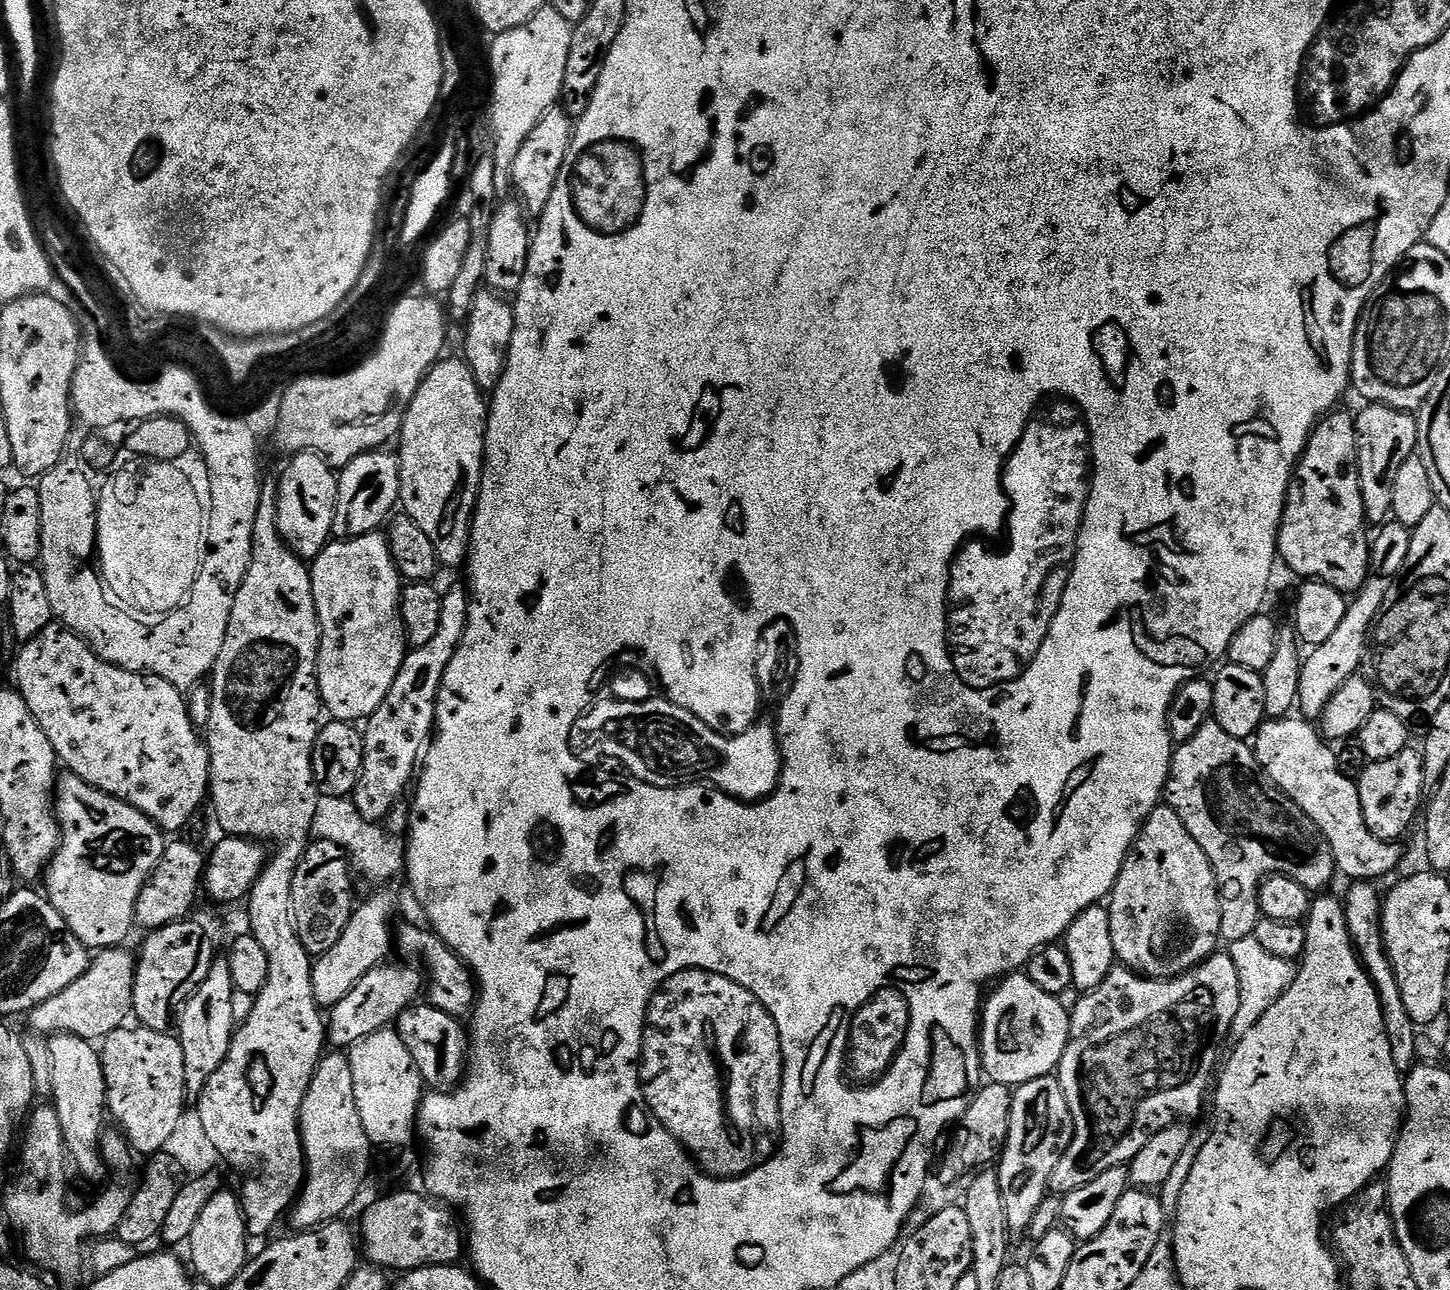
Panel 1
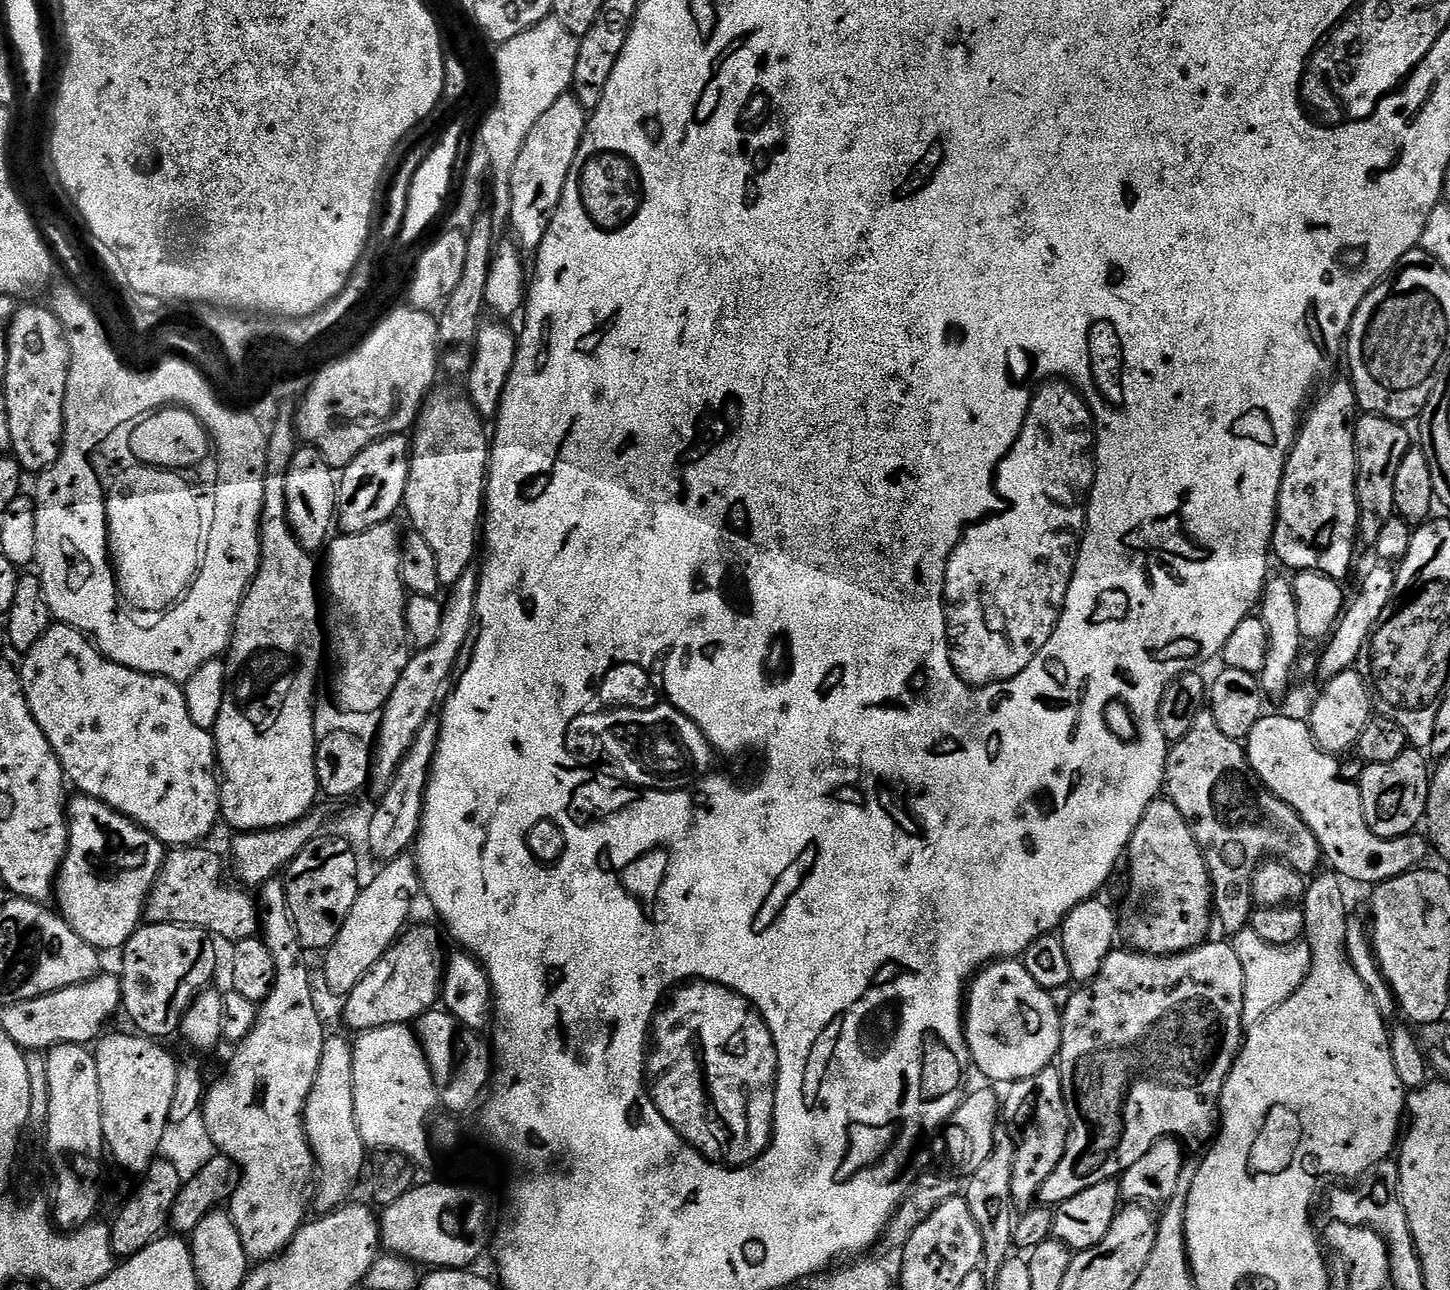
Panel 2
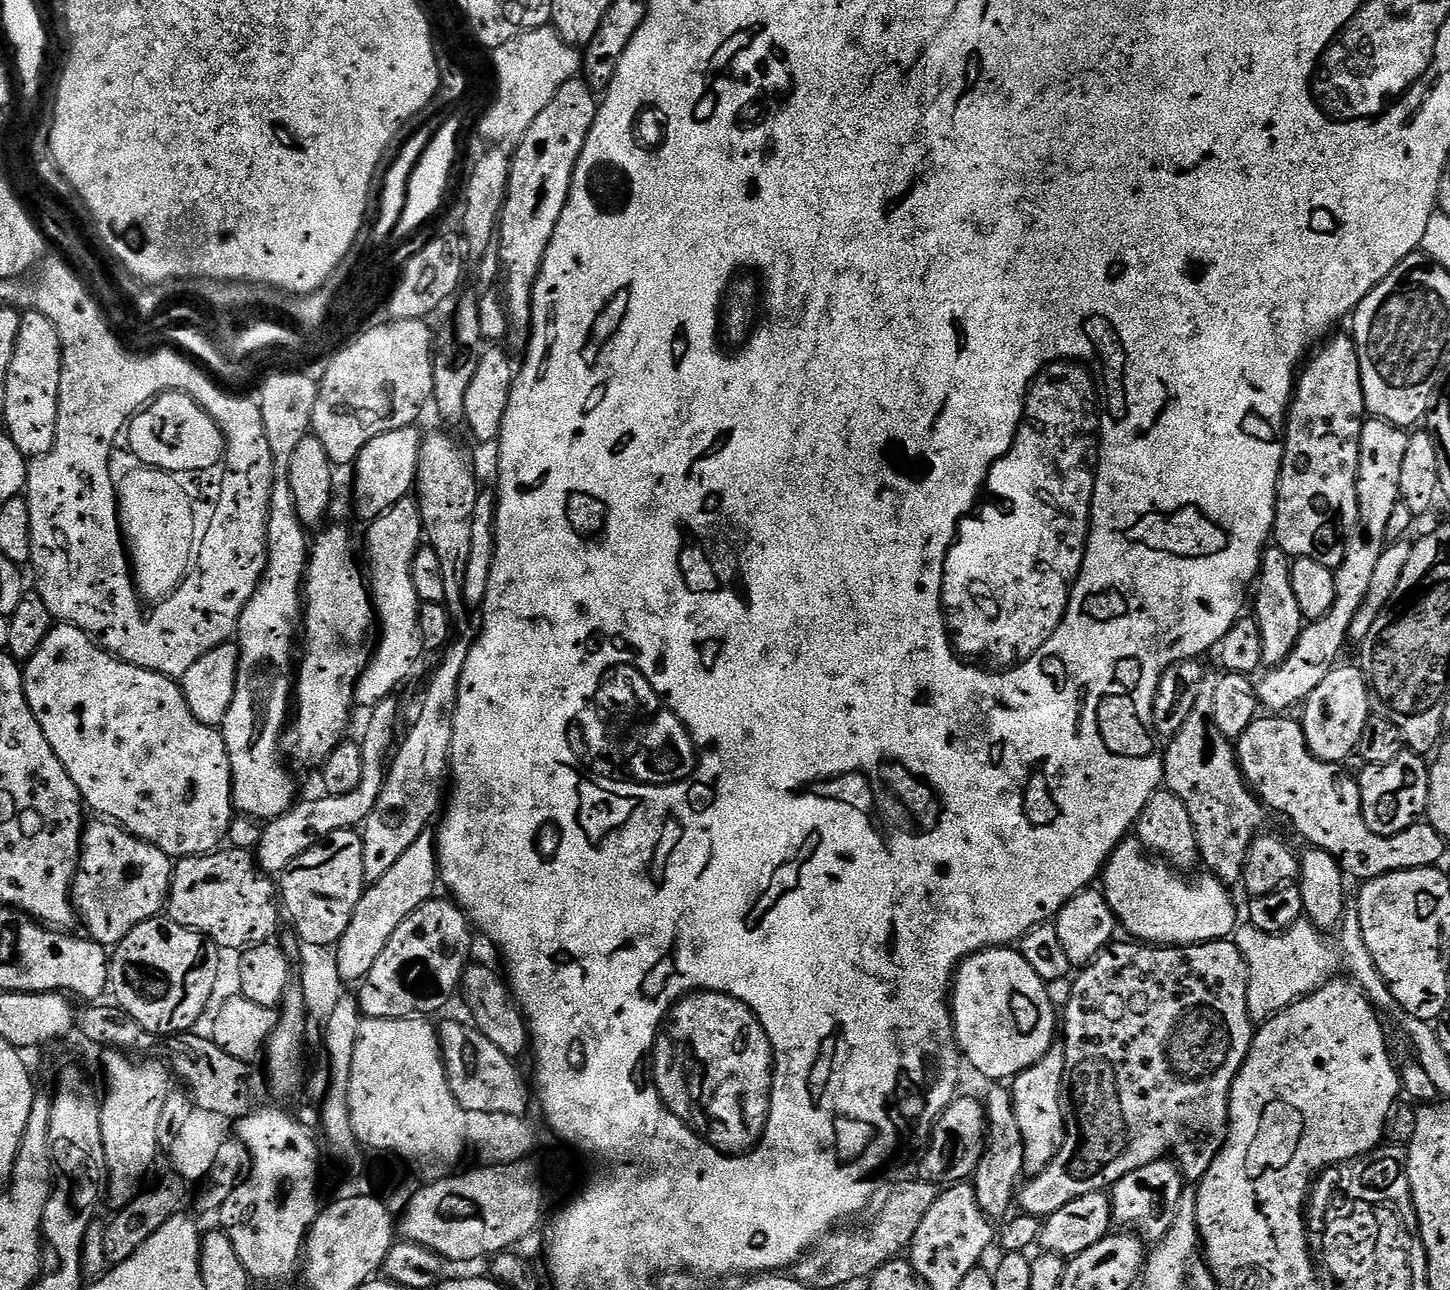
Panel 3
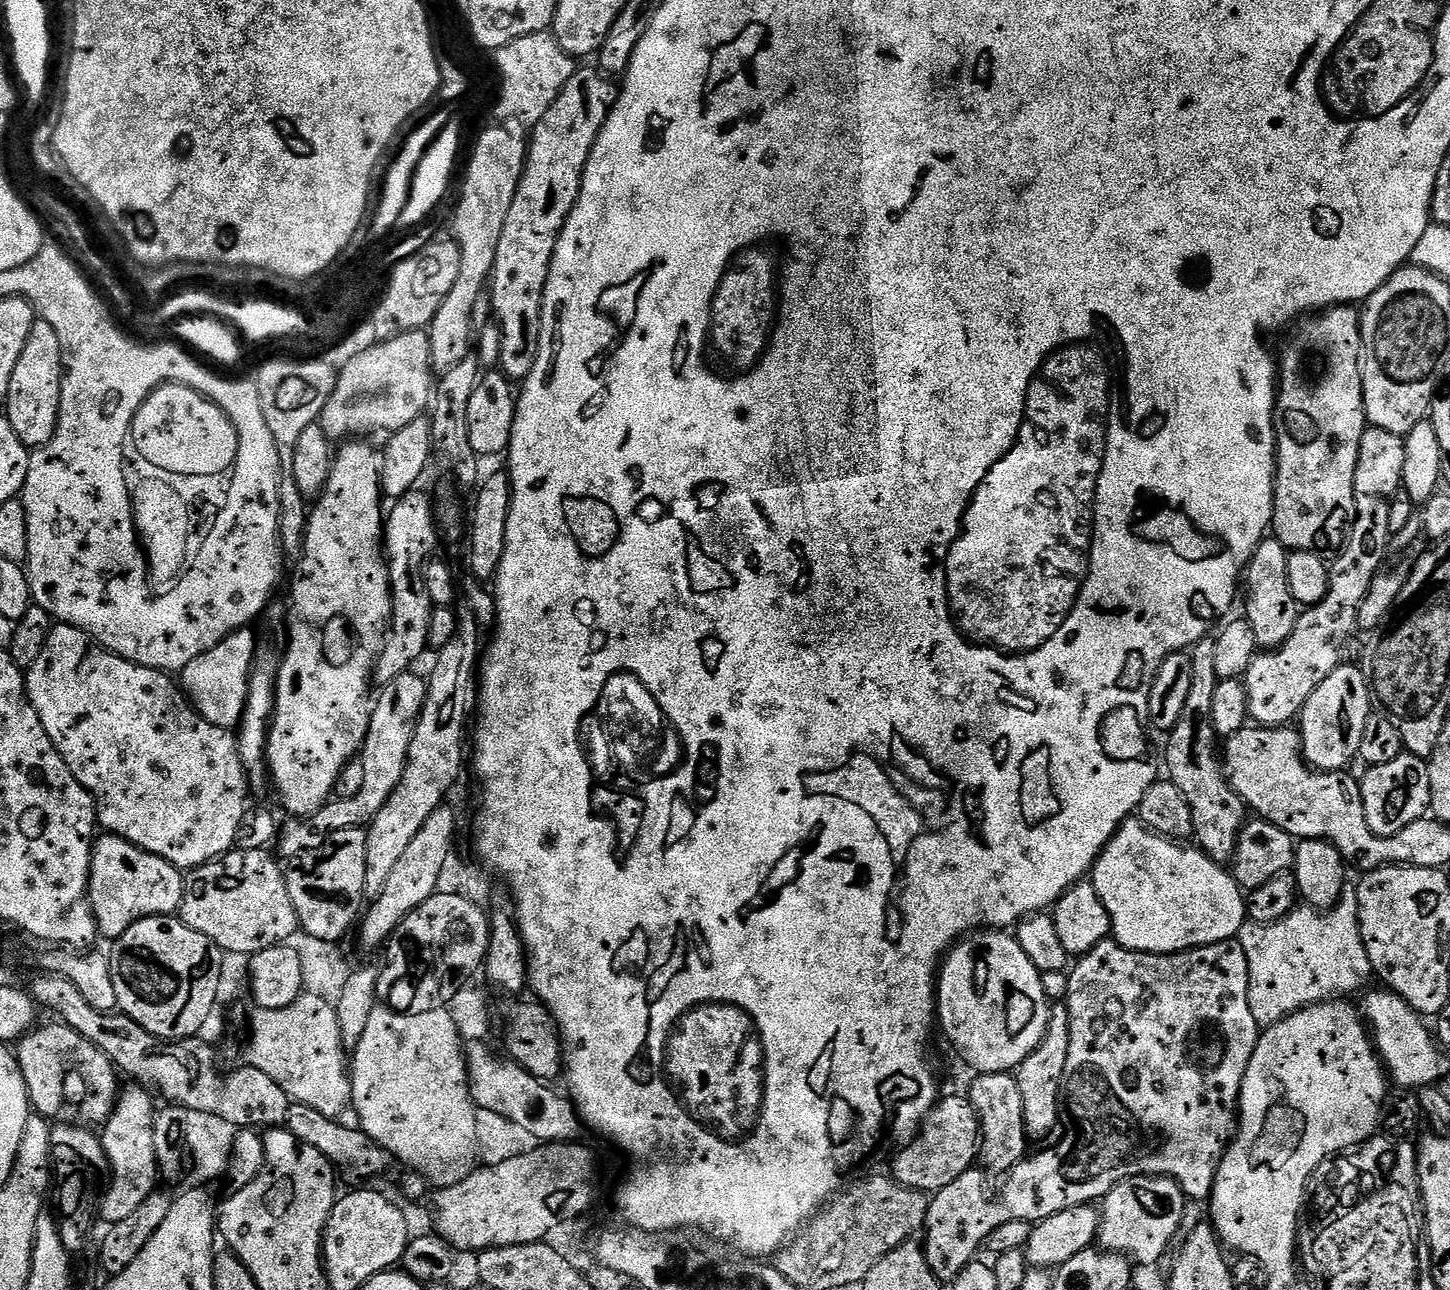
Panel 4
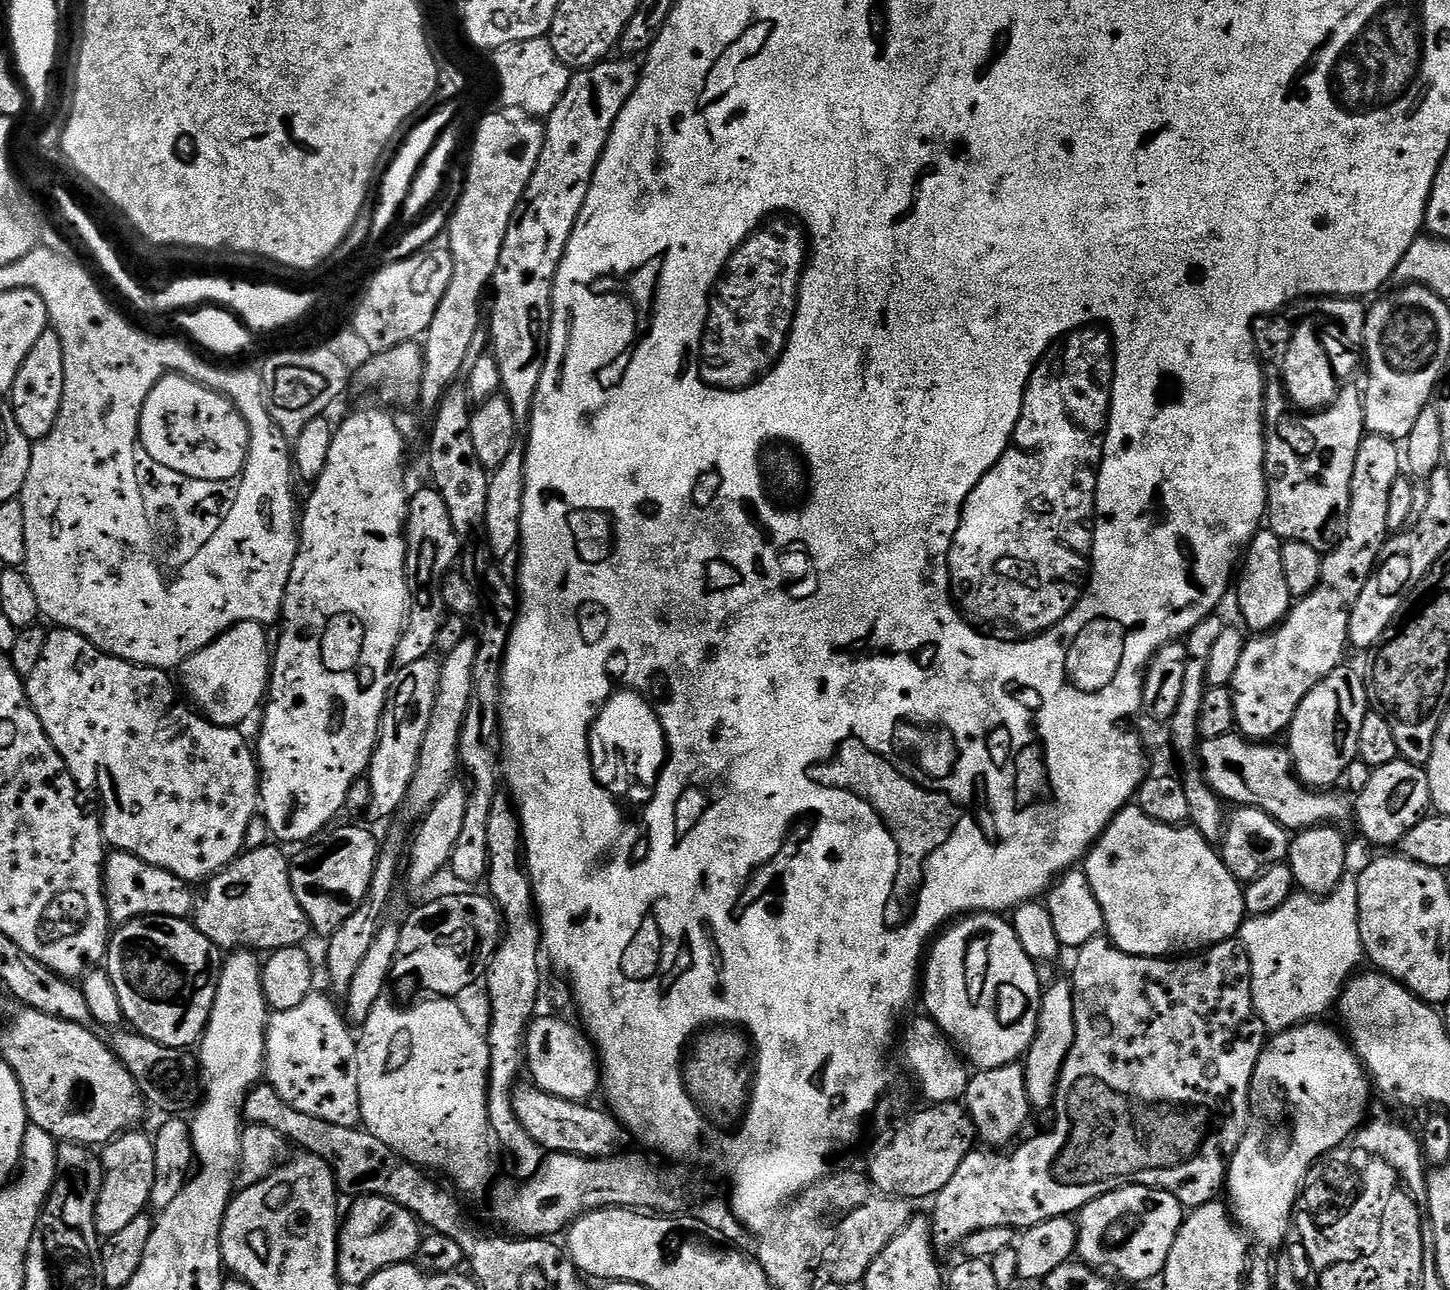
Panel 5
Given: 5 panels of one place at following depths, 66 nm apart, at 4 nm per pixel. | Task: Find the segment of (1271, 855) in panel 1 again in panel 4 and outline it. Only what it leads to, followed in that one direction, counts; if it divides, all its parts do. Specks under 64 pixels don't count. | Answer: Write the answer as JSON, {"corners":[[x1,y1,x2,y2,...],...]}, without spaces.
{"corners":[[1206,635,1190,649,1190,694,1186,697,1182,716,1178,718,1171,732,1167,733,1168,749,1164,752,1164,760,1168,763,1167,775,1172,784,1178,786,1178,790,1182,790,1190,806,1192,836,1195,843,1215,864,1227,865,1236,855,1236,843,1239,842,1240,832,1246,823,1246,805,1224,777,1222,756,1218,751,1218,737,1210,715,1210,709,1214,704,1214,690,1218,683,1214,670,1215,645,1215,639]]}

